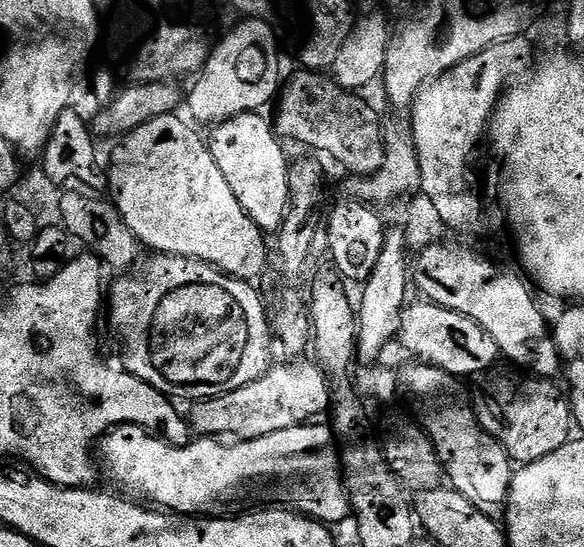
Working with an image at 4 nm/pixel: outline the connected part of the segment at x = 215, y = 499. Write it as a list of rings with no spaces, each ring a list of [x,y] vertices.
[[[302,424],[271,432],[267,436],[244,440],[222,440],[208,436],[190,441],[188,446],[172,446],[163,438],[141,426],[114,426],[100,439],[95,458],[100,469],[113,482],[138,494],[138,499],[177,516],[221,516],[232,506],[241,506],[252,498],[274,498],[274,503],[314,518],[316,522],[334,524],[351,514],[349,493],[341,476],[341,459],[328,425]]]

